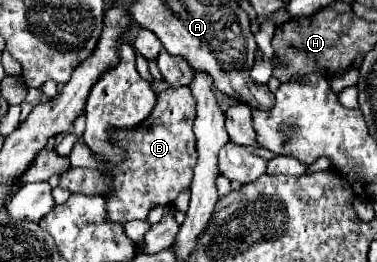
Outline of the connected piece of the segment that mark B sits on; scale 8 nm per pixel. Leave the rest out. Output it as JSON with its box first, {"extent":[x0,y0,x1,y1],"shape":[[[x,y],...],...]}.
{"extent":[58,86,198,224],"shape":[[[186,86],[184,88],[168,88],[168,90],[160,92],[152,114],[140,126],[136,126],[136,130],[116,130],[116,128],[112,130],[110,142],[112,142],[112,146],[116,146],[120,150],[126,150],[124,162],[112,164],[112,162],[104,160],[102,154],[92,152],[92,156],[96,158],[100,168],[70,166],[64,174],[60,174],[60,184],[58,186],[70,190],[70,194],[98,194],[98,196],[104,196],[106,198],[108,220],[118,222],[118,224],[126,224],[130,220],[146,220],[148,212],[154,206],[174,204],[176,196],[190,188],[192,176],[194,176],[194,166],[198,162],[196,140],[194,140],[194,132],[192,132],[192,122],[196,118],[194,104],[196,104],[196,100],[192,98],[192,92]]]}

